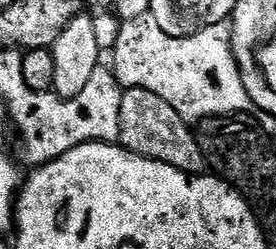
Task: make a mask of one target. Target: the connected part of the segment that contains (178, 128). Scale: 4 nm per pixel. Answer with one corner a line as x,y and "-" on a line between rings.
130,87
122,90
119,105
119,143
133,155
171,165
188,175
204,175
207,171
205,154
199,145
194,128
185,122
163,97
147,89

